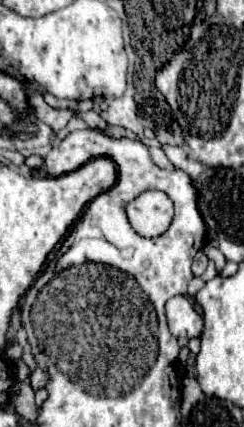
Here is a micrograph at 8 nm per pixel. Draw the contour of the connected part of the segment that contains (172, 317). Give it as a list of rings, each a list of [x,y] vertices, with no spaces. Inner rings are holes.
[[[173,297],[165,305],[167,325],[175,337],[199,337],[203,331],[203,317],[193,309],[187,297]]]

